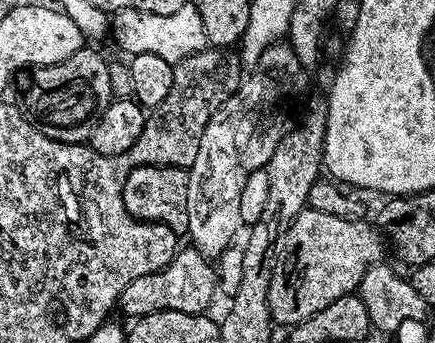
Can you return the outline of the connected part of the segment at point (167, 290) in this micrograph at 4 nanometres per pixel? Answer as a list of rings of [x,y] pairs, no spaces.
[[[192,246],[180,247],[175,256],[162,272],[145,274],[142,278],[133,278],[129,286],[119,295],[118,311],[130,318],[148,316],[154,312],[180,312],[198,316],[206,313],[213,298],[216,282],[216,265],[204,257]]]

